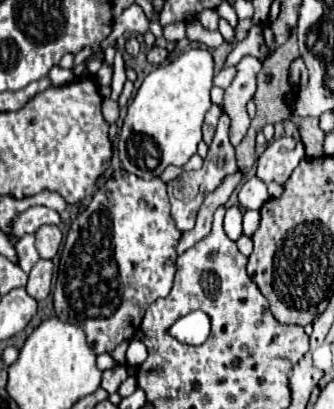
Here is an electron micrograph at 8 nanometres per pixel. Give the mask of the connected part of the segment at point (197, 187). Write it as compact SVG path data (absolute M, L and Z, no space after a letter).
M222 112L220 120L218 120L218 128L214 134L214 140L208 148L208 156L204 158L204 164L200 170L194 172L182 172L178 178L174 178L172 182L168 182L168 196L170 196L170 206L172 206L172 220L176 222L178 230L190 230L198 208L204 200L204 196L212 190L216 190L216 186L222 182L222 178L226 178L228 174L234 174L238 170L236 166L236 156L234 156L234 146L228 140L228 126L230 126L230 118L226 112Z

